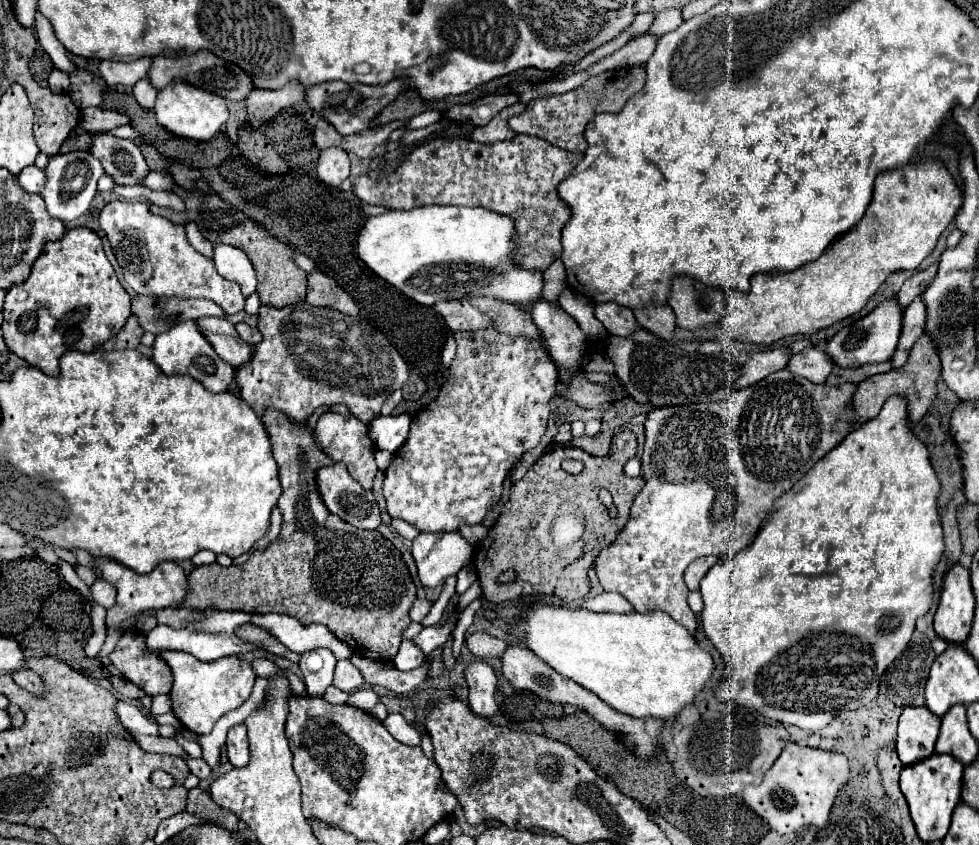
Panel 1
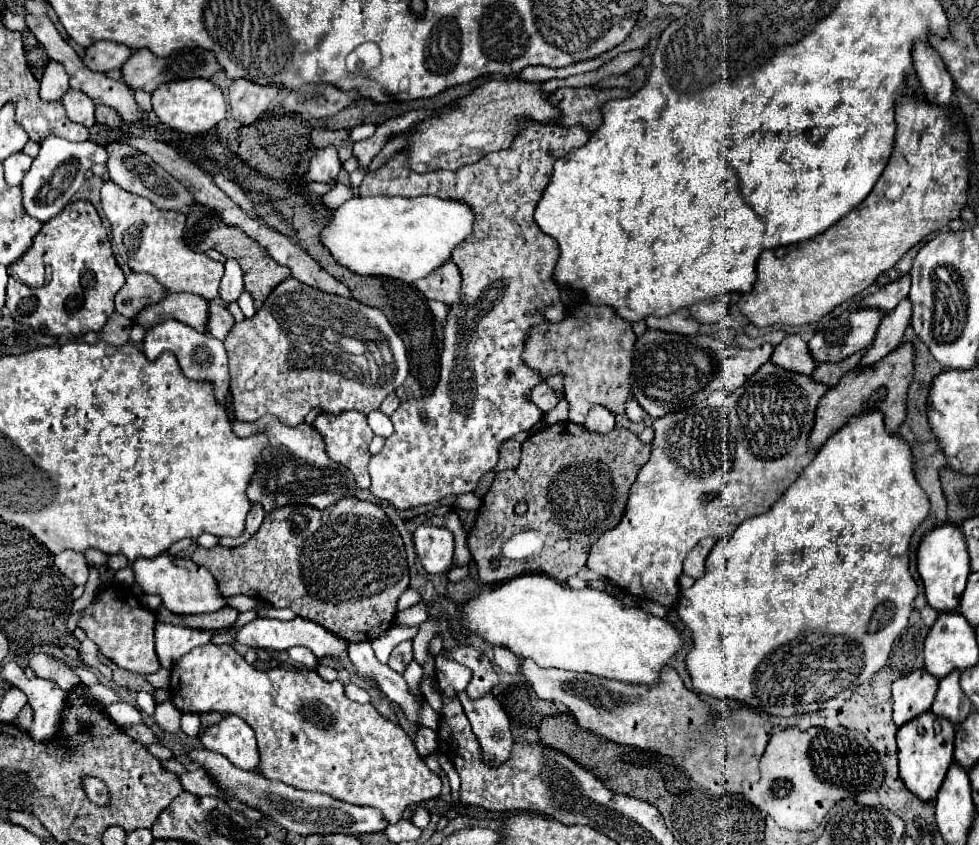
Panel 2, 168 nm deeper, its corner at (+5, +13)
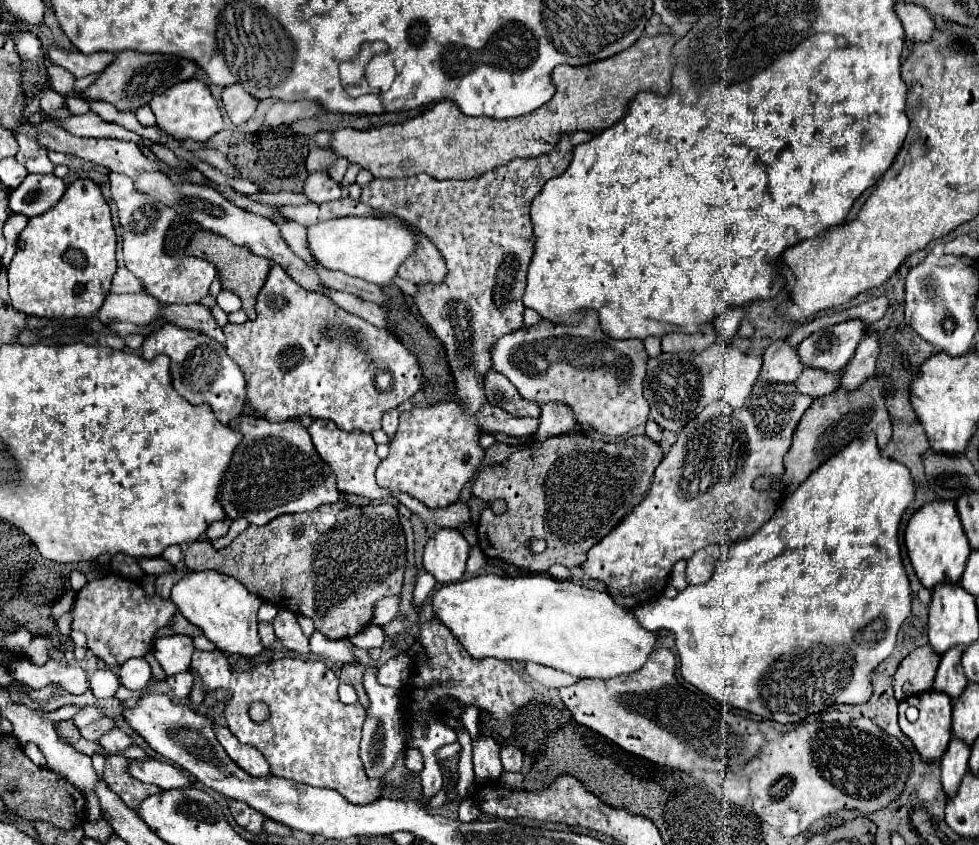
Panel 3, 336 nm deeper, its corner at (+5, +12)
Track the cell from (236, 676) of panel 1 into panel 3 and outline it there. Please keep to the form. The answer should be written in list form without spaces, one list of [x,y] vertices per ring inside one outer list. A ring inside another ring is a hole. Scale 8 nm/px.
[[[219,650],[193,652],[191,670],[197,670],[205,682],[205,690],[229,690],[233,696],[225,702],[225,718],[229,730],[241,744],[257,748],[271,766],[277,778],[333,788],[349,804],[371,804],[381,794],[381,780],[367,780],[363,762],[359,758],[361,726],[365,722],[365,708],[361,704],[343,706],[337,698],[339,678],[321,660],[281,658],[273,664],[255,666],[249,672],[235,672],[229,668],[227,656]],[[263,700],[271,708],[269,720],[255,724],[249,718],[249,706]]]

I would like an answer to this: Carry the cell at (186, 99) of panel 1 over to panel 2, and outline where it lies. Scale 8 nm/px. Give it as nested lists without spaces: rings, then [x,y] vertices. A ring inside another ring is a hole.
[[[185,79],[157,87],[153,91],[153,111],[169,129],[185,135],[199,135],[203,131],[211,131],[225,117],[225,99],[221,89],[209,79]]]

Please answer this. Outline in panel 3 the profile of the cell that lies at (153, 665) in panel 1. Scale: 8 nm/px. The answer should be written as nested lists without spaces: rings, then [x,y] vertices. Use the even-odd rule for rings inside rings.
[[[109,574],[87,582],[77,592],[71,612],[71,630],[81,630],[87,636],[89,650],[107,666],[121,666],[129,658],[143,658],[151,650],[153,634],[171,622],[177,608],[171,600],[147,594],[139,582]]]

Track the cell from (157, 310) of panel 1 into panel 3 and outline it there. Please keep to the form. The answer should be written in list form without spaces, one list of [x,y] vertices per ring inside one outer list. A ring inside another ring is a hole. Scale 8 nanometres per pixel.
[[[119,248],[119,268],[113,276],[113,282],[111,282],[111,288],[109,288],[113,294],[135,294],[135,292],[143,292],[143,286],[141,282],[135,278],[133,272],[129,272],[123,262],[121,262],[121,248]]]

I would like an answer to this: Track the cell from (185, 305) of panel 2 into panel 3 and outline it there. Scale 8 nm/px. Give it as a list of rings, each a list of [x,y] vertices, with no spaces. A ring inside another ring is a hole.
[[[145,292],[139,294],[109,294],[99,308],[99,318],[103,324],[113,322],[135,322],[135,324],[149,324],[153,318],[159,316],[159,300],[147,296]]]

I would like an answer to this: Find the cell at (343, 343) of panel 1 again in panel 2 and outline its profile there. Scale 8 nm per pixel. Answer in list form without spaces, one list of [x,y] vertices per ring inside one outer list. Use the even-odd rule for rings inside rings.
[[[293,277],[279,283],[251,319],[235,323],[223,343],[229,355],[231,397],[237,421],[257,421],[263,415],[273,415],[287,423],[287,427],[293,427],[303,423],[313,407],[321,407],[327,413],[341,413],[345,409],[369,413],[379,409],[381,401],[409,375],[405,345],[379,309],[367,307],[353,297],[323,293]]]

